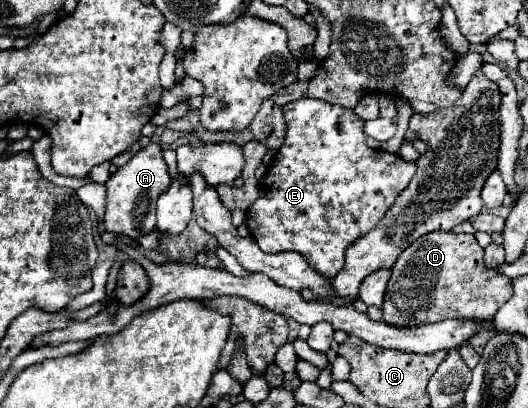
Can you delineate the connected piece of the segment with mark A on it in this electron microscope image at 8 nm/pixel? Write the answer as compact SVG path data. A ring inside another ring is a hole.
M149 144L133 154L133 158L121 166L107 180L107 212L105 212L105 228L113 234L125 234L129 238L139 238L155 230L155 214L153 206L157 198L169 188L169 172L163 160L163 148L159 144Z

